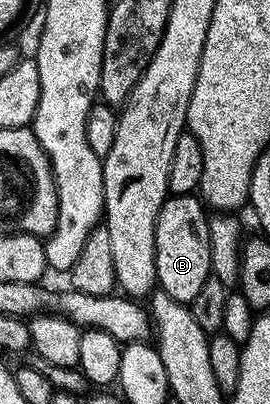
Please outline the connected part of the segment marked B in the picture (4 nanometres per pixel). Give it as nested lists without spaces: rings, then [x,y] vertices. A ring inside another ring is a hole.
[[[168,195],[155,220],[155,278],[158,287],[178,303],[188,305],[212,276],[209,212],[198,195]]]

